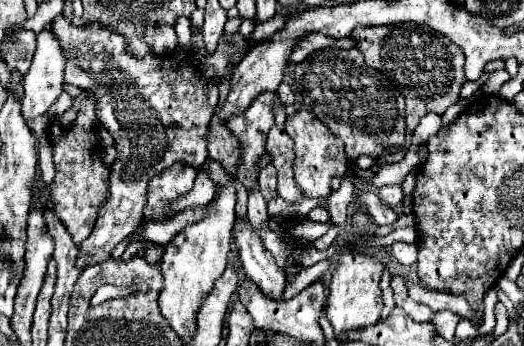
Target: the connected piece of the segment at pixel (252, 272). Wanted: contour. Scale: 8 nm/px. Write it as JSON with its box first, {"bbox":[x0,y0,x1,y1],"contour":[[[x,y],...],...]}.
{"bbox":[233,219,287,301],"contour":[[[237,219],[233,233],[235,233],[235,247],[241,255],[245,275],[259,285],[263,295],[275,301],[281,299],[287,285],[285,271],[277,265],[273,255],[263,247],[259,235],[251,229],[249,221]]]}

